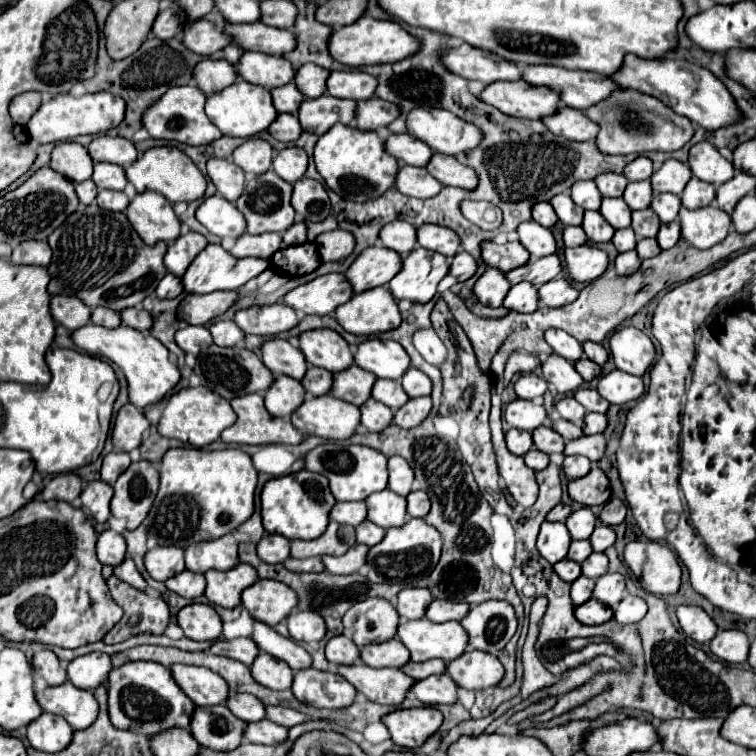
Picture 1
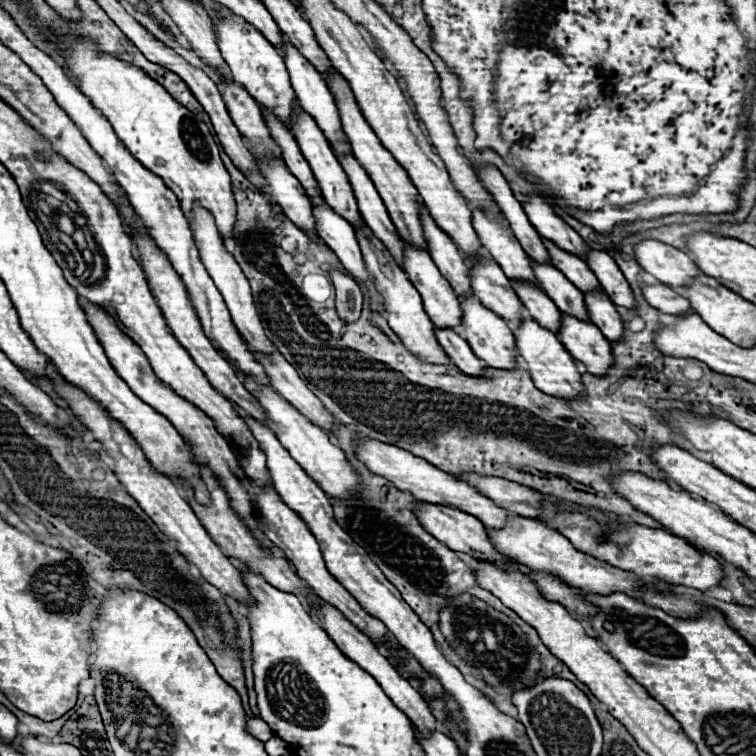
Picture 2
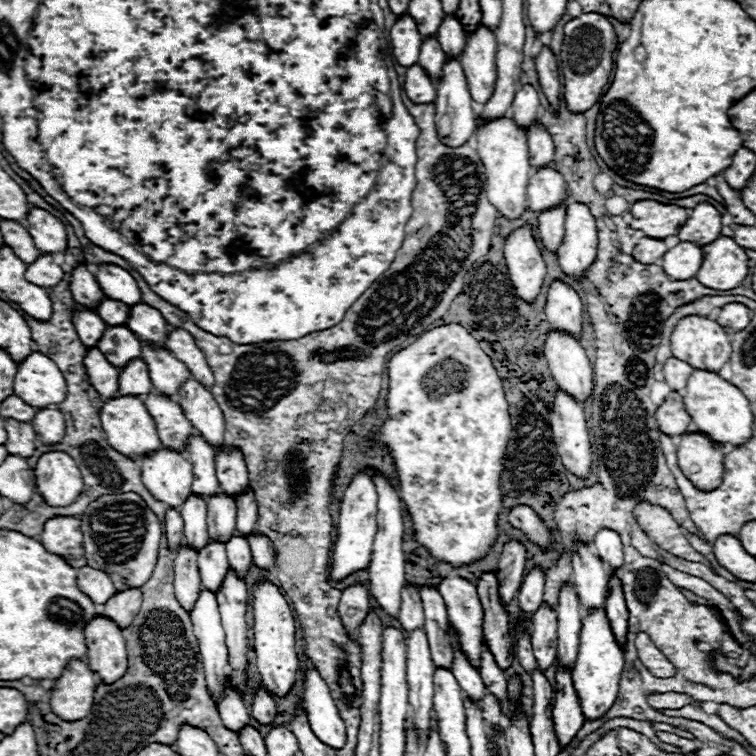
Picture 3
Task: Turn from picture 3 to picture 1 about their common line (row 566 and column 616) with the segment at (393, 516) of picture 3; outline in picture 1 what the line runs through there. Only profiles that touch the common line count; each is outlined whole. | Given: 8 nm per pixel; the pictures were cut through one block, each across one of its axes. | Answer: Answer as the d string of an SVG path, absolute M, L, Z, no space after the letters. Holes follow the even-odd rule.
M612 370L610 374L600 378L598 392L610 404L626 404L630 400L638 400L644 394L644 384L638 376L632 376L622 370Z

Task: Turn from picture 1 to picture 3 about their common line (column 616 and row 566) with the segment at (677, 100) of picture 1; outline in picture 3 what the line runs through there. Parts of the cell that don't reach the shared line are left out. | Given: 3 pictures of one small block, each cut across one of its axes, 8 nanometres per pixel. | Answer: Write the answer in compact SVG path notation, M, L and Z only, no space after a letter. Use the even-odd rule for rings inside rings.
M56 516L44 524L42 544L48 552L62 556L70 566L86 566L80 520L76 516Z

